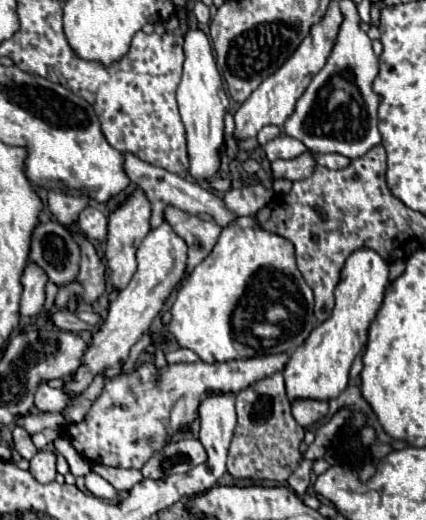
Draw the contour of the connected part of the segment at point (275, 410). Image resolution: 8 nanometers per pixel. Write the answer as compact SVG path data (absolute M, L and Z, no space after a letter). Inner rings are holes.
M275 373L257 381L237 393L237 427L229 447L227 471L233 479L285 483L299 465L299 443L303 441L303 435L305 429L291 415L283 375Z

